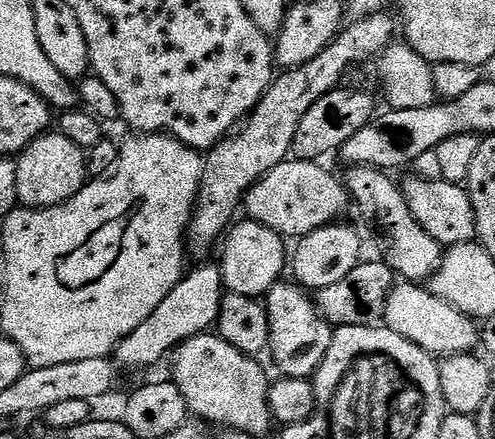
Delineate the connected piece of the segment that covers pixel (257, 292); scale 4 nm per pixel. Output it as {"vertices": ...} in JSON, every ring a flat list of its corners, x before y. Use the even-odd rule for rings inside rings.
{"vertices":[[249,217,243,218,243,220,243,223,235,222,233,226,227,230,224,236,224,242,221,244,221,247,223,246,222,260,220,260,222,285,231,295,243,295,249,299,261,300,283,278,282,270,284,270,285,267,287,270,288,247,286,251,286,246,288,246,288,243,283,236,276,234,272,229,268,229,268,225,260,225]]}

